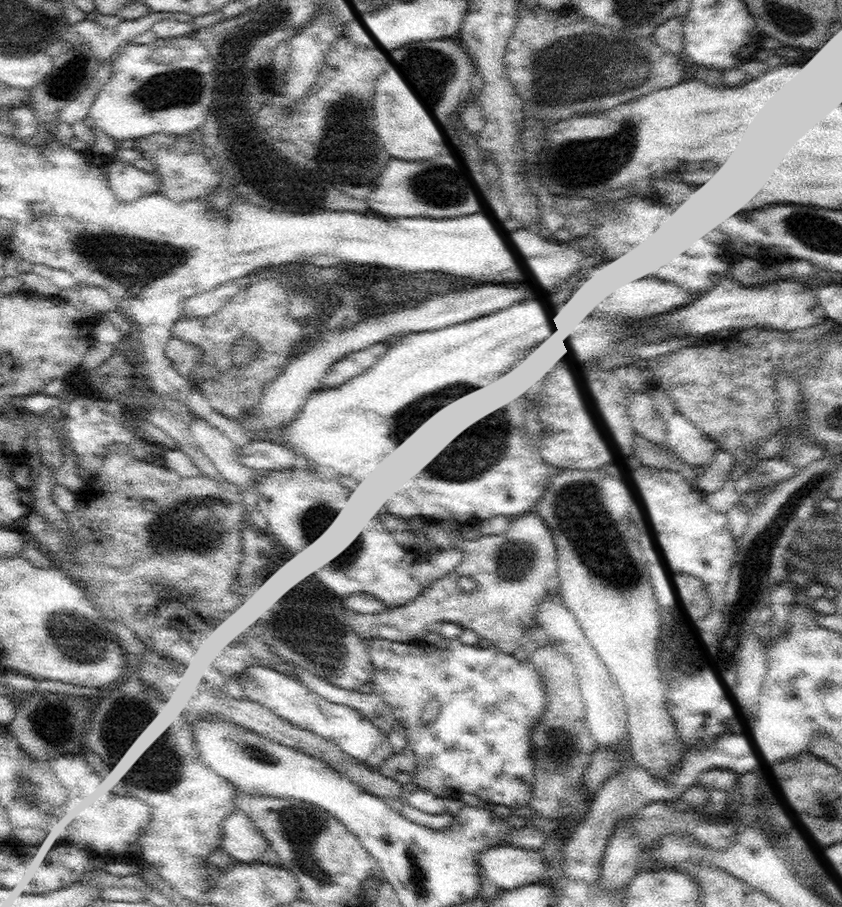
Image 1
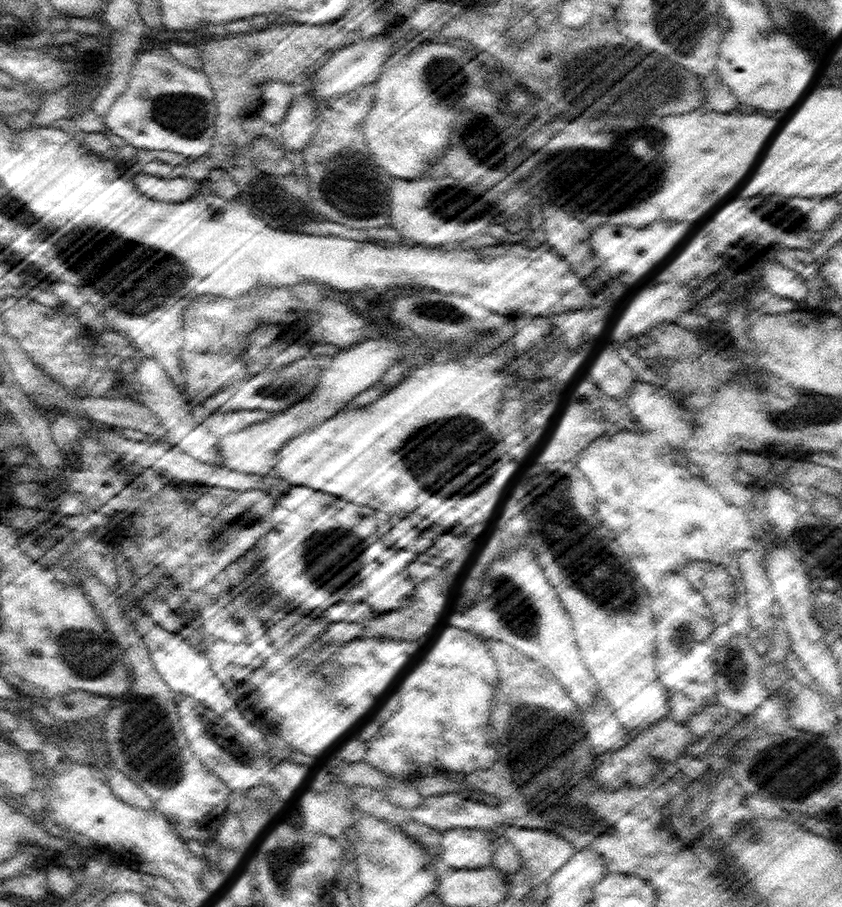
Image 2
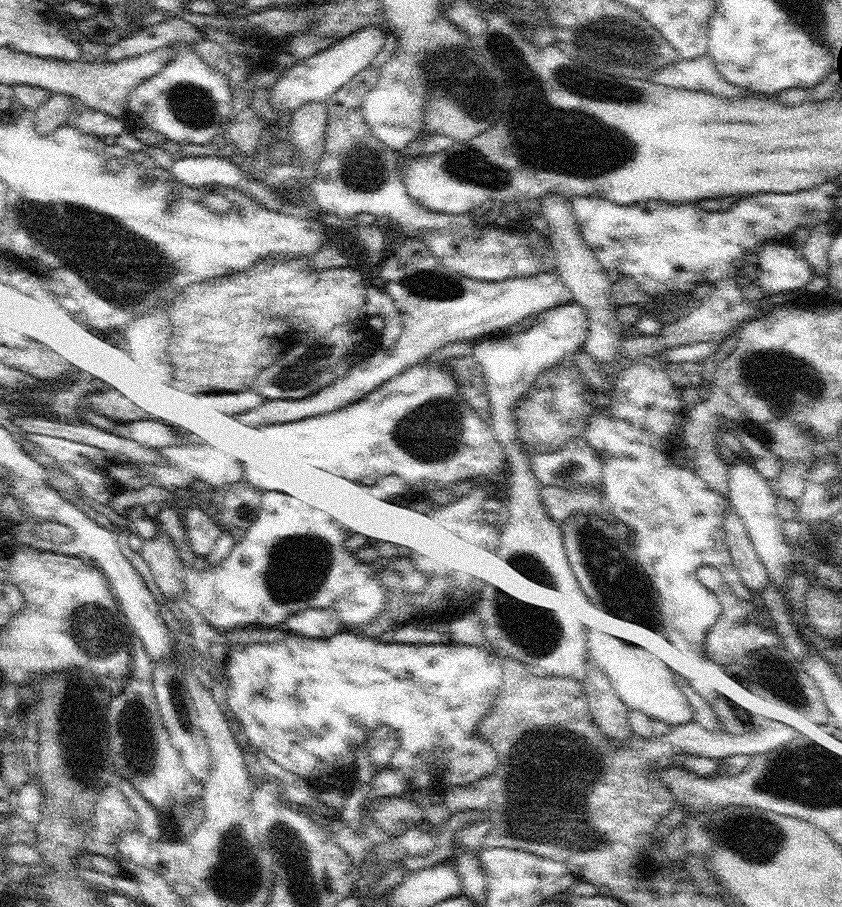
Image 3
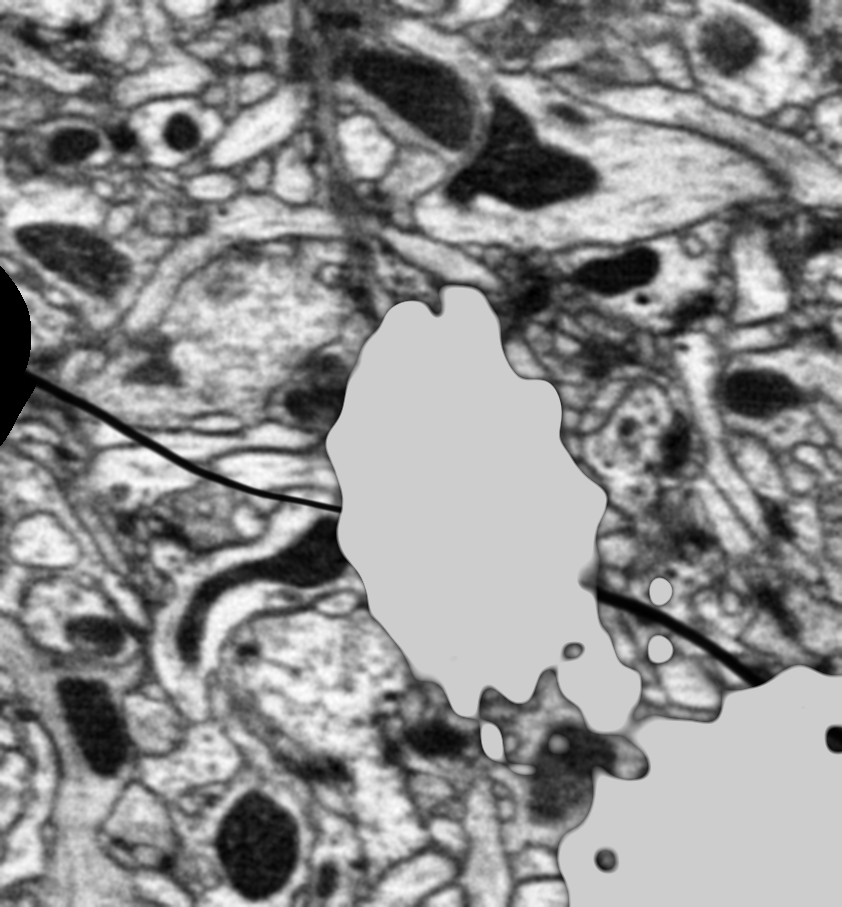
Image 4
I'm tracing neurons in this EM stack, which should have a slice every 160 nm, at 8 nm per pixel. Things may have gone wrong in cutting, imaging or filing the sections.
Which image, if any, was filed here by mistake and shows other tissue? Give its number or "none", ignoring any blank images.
none

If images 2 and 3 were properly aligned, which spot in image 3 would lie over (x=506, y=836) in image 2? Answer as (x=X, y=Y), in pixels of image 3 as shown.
(x=502, y=854)

